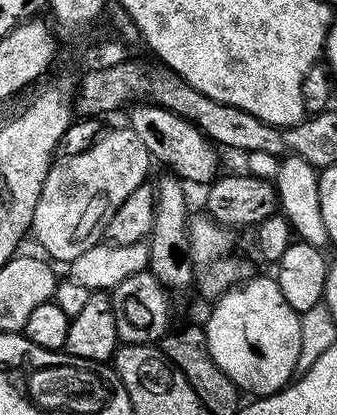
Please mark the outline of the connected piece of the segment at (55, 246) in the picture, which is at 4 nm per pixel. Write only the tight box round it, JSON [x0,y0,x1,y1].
[31,126,153,265]

